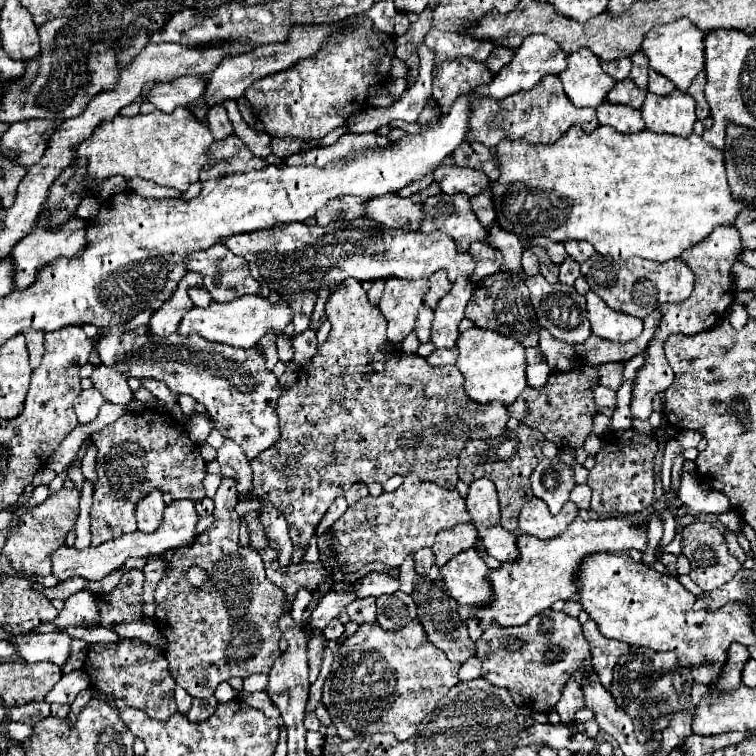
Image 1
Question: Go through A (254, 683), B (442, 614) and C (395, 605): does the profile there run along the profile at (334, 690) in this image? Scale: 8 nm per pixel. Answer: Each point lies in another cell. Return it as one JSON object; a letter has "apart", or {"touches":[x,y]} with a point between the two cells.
{"A":"apart","B":{"touches":[434,645]},"C":{"touches":[396,629]}}

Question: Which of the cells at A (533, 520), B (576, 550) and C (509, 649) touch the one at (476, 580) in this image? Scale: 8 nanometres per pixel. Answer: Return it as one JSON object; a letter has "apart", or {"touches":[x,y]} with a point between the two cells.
{"A":"apart","B":{"touches":[489,598]},"C":"apart"}

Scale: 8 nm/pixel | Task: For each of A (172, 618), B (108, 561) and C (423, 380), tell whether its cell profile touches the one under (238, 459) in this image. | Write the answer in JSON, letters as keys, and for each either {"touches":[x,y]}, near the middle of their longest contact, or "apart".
{"A":{"touches":[234,485]},"B":"apart","C":{"touches":[251,480]}}

